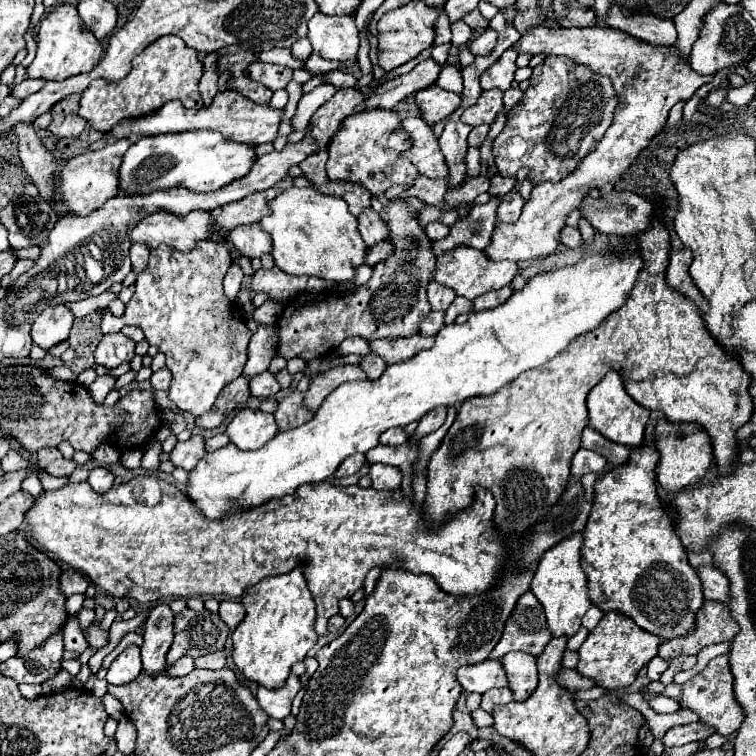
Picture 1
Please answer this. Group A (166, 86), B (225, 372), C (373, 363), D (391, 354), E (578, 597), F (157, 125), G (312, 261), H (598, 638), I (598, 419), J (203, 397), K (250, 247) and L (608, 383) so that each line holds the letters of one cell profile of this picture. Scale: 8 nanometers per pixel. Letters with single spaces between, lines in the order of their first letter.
A
B J
C
D
E
F
G
H
I L
K

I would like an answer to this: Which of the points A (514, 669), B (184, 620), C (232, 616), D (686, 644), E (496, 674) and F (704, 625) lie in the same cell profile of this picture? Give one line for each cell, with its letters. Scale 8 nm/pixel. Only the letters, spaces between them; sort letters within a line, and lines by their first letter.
A
B
C
D F
E

